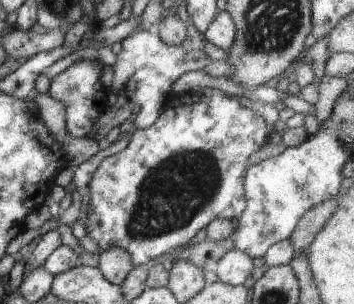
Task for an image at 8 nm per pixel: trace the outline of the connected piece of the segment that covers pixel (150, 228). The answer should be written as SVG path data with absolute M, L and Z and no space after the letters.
M203 88L200 91L189 92L179 95L171 95L166 102L166 107L162 110L159 117L147 128L136 129L129 143L121 152L106 156L101 160L100 166L97 166L95 172L91 176L91 180L85 187L84 195L86 198L87 214L81 214L79 221L85 228L85 234L97 246L98 251L105 251L111 248L121 248L127 256L132 267L137 267L147 263L149 260L158 260L159 256L171 249L175 249L183 244L187 244L203 227L215 218L222 217L235 221L241 215L245 208L245 198L243 198L243 174L247 169L249 155L255 153L255 150L263 144L263 140L268 134L267 124L265 120L255 114L253 110L245 108L235 98L229 98L219 89Z

